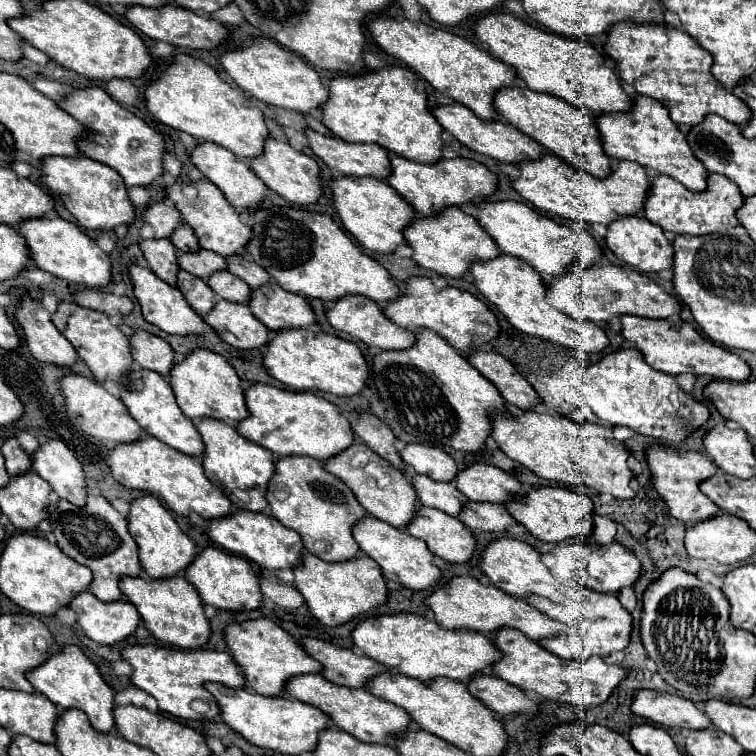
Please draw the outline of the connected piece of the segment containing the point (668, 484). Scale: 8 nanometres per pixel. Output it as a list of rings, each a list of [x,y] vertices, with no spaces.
[[[655,446],[655,448],[647,450],[647,462],[653,472],[653,486],[659,492],[659,496],[667,502],[671,516],[675,516],[677,520],[681,520],[689,526],[695,526],[695,524],[705,522],[719,514],[719,506],[715,502],[711,502],[699,490],[701,482],[705,482],[707,478],[711,478],[719,472],[717,464],[707,454],[687,452],[687,450],[679,450],[673,446]]]

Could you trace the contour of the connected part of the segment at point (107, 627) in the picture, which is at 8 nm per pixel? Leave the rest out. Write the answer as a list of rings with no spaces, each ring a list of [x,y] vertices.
[[[89,590],[77,594],[69,608],[77,612],[77,622],[83,632],[105,646],[123,642],[141,624],[141,616],[131,602],[101,602]]]

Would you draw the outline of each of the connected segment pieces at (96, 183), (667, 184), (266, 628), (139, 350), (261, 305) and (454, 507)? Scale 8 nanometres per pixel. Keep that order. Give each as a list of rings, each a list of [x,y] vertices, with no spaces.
[[[83,154],[75,158],[51,156],[45,158],[41,166],[43,186],[65,204],[65,208],[79,220],[83,228],[113,230],[119,224],[131,224],[135,220],[135,208],[129,200],[127,186],[113,168],[103,166],[101,162],[91,160]]]
[[[709,174],[707,178],[707,190],[701,194],[689,192],[685,186],[681,186],[675,180],[669,180],[669,176],[655,176],[651,184],[651,194],[645,204],[645,218],[653,224],[659,224],[663,230],[673,230],[675,234],[687,234],[687,236],[703,236],[713,232],[725,232],[729,228],[739,226],[737,210],[743,206],[743,194],[737,190],[729,178],[721,178],[719,174]]]
[[[269,618],[229,624],[225,628],[225,642],[231,650],[231,656],[245,672],[245,690],[261,696],[283,696],[289,678],[301,674],[319,674],[323,670],[323,666],[313,660],[293,636],[289,636]]]
[[[137,330],[131,338],[131,352],[133,352],[133,360],[145,368],[145,370],[153,370],[161,376],[169,376],[171,368],[173,368],[173,350],[171,346],[149,334],[143,330]]]
[[[275,282],[253,290],[247,306],[251,308],[253,316],[273,332],[307,328],[317,322],[315,312],[305,296],[287,292]]]
[[[415,476],[413,488],[421,500],[421,504],[429,508],[437,508],[449,516],[459,516],[467,498],[457,490],[455,482],[435,482],[429,476]]]

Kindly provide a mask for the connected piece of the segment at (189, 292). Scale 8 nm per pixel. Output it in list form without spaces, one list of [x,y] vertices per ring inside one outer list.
[[[179,270],[179,274],[177,274],[177,288],[191,302],[191,308],[199,316],[207,316],[211,312],[211,308],[215,304],[215,292],[209,288],[209,284],[205,280]]]

